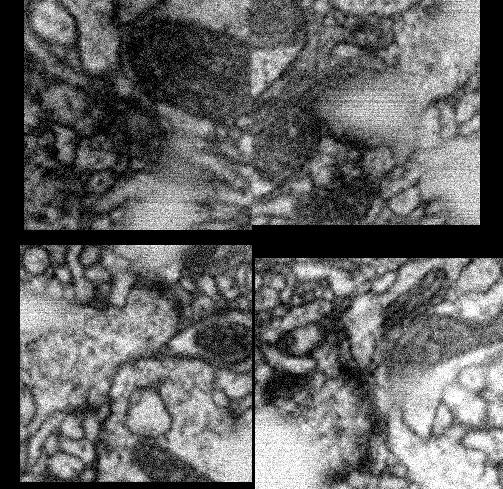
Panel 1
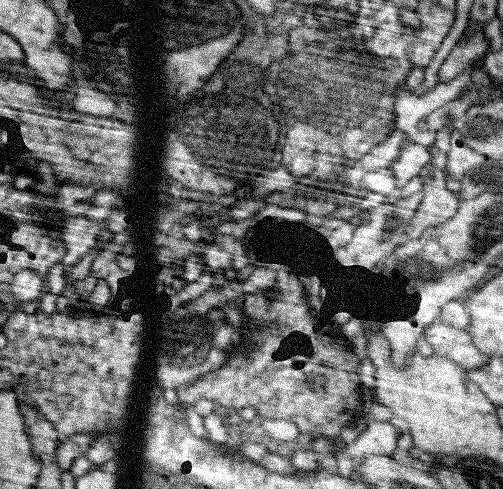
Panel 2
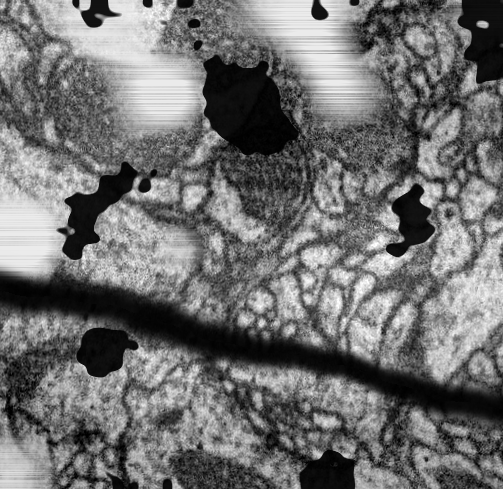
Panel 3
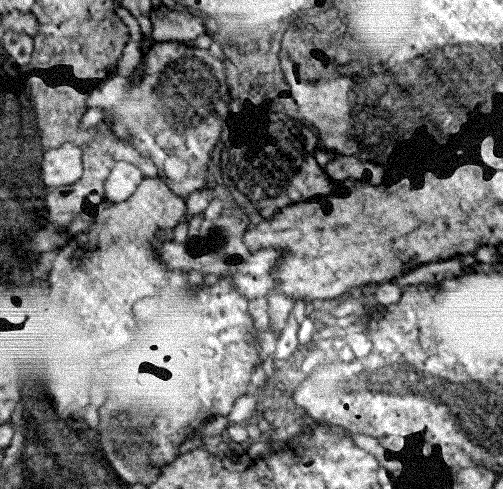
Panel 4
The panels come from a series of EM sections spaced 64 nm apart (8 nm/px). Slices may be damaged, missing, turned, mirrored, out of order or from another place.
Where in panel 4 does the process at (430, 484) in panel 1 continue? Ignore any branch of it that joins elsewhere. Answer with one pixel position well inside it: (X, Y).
(93, 285)

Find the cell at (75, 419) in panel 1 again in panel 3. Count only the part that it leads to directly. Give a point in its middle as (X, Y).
(82, 463)

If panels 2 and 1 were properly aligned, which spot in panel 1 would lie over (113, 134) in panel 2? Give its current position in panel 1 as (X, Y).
(126, 113)

